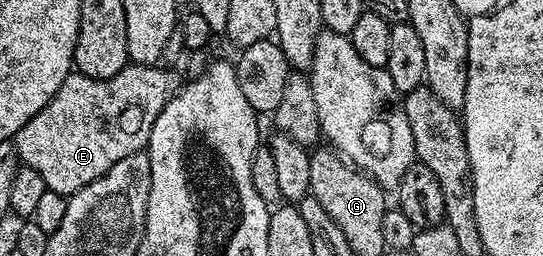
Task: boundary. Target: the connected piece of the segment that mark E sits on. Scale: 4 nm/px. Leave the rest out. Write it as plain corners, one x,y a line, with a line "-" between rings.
129,64
118,76
106,80
94,80
79,72
68,74
50,104
16,133
17,159
39,172
48,189
65,196
77,194
86,184
110,172
118,160
147,147
154,120
182,85
181,75
172,70
160,64

